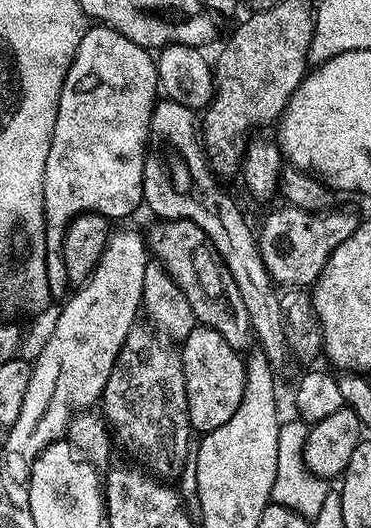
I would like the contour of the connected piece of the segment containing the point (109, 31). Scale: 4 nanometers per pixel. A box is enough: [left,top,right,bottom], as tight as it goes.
[41,27,159,299]

